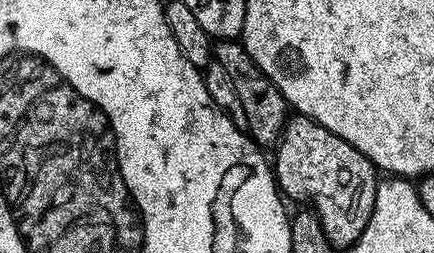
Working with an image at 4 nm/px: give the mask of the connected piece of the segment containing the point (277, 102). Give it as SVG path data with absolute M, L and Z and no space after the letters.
M221 39L213 46L215 64L227 71L227 79L231 79L231 87L235 87L235 95L243 105L243 115L247 117L247 132L262 147L276 146L281 139L281 130L287 120L285 97L267 79L267 75L251 59L251 55L237 39Z

